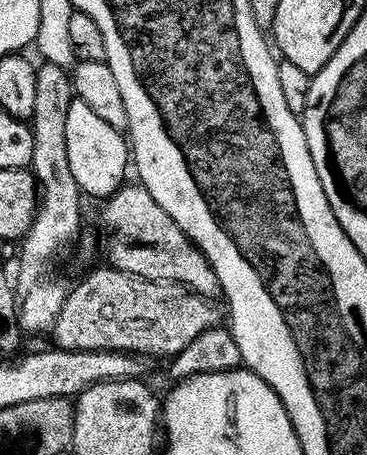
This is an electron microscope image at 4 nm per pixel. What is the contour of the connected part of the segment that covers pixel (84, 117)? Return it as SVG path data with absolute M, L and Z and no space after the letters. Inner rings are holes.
M73 98L70 110L66 110L66 158L70 162L70 174L74 174L74 182L78 182L85 197L113 196L125 183L124 175L130 172L130 144L125 133L110 126L79 98Z

